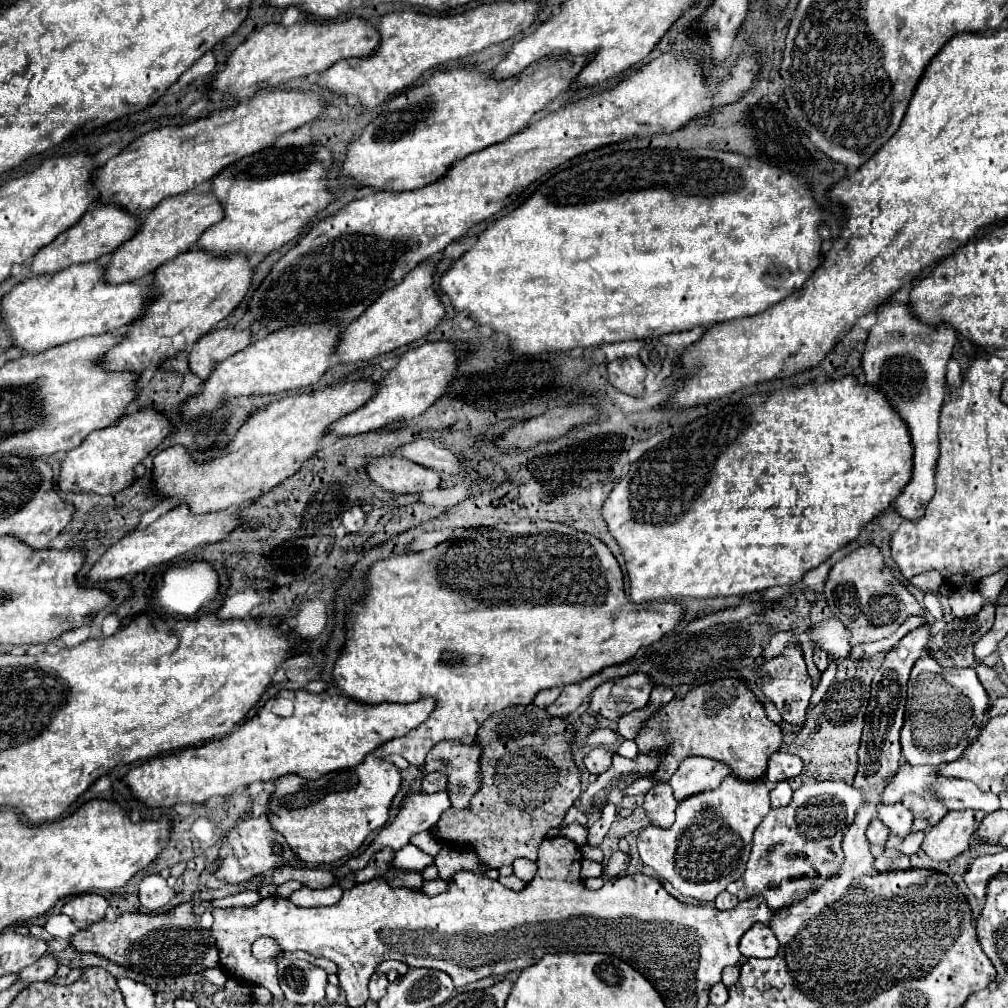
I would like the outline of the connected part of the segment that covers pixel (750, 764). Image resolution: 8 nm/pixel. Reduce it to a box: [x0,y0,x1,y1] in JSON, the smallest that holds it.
[635,677,783,781]

